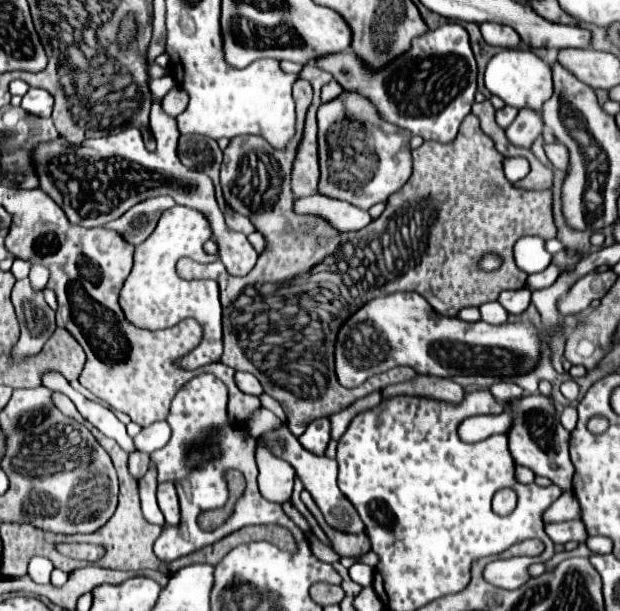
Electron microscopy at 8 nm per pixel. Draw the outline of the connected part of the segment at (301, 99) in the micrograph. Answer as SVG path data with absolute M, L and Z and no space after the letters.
M302 78L296 80L294 102L296 102L296 120L298 120L298 126L304 126L306 112L308 112L310 104L312 104L312 86L310 86L310 82L306 82Z

